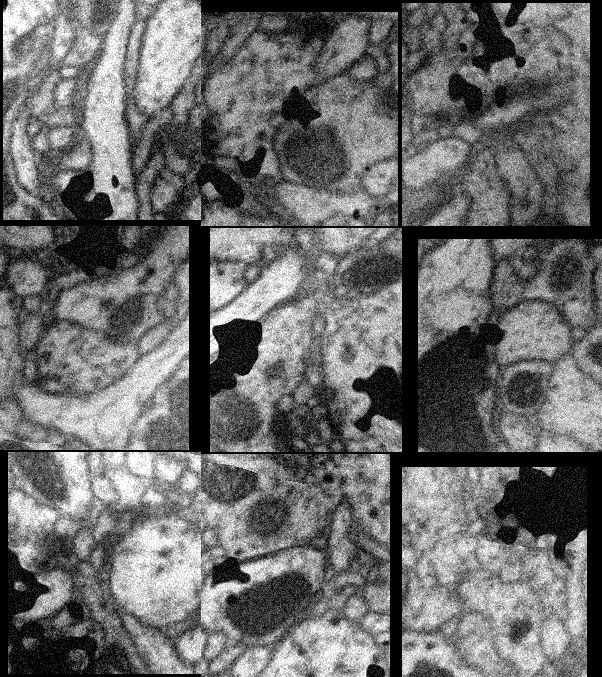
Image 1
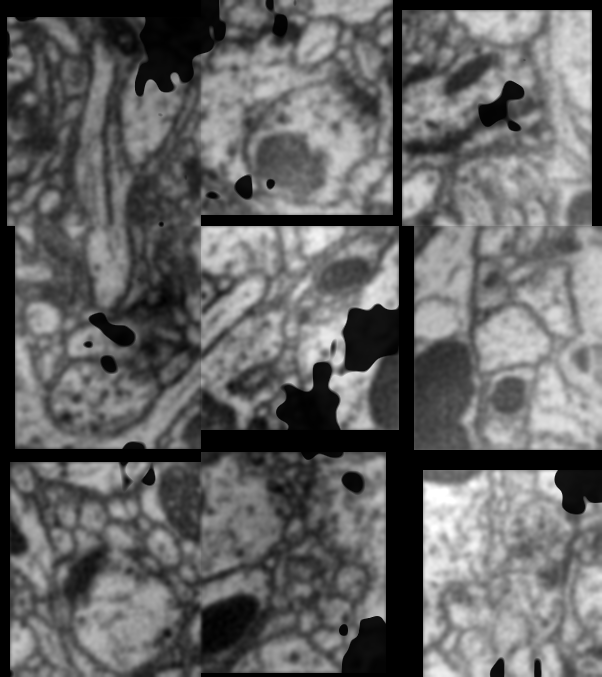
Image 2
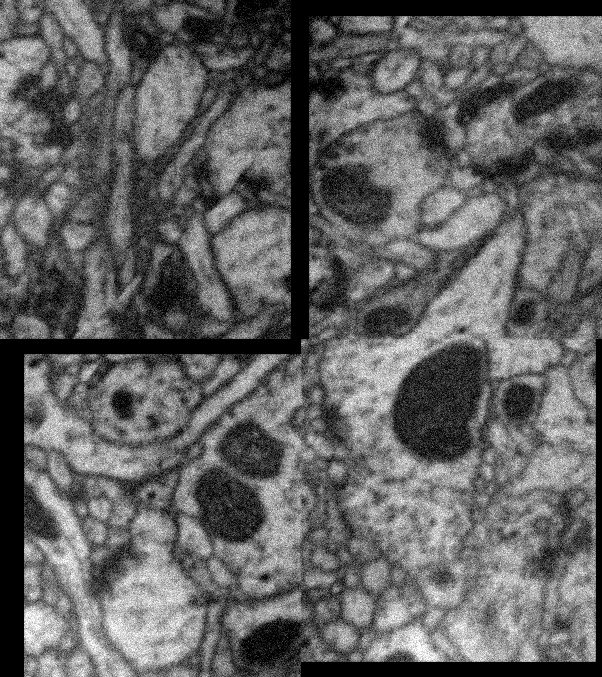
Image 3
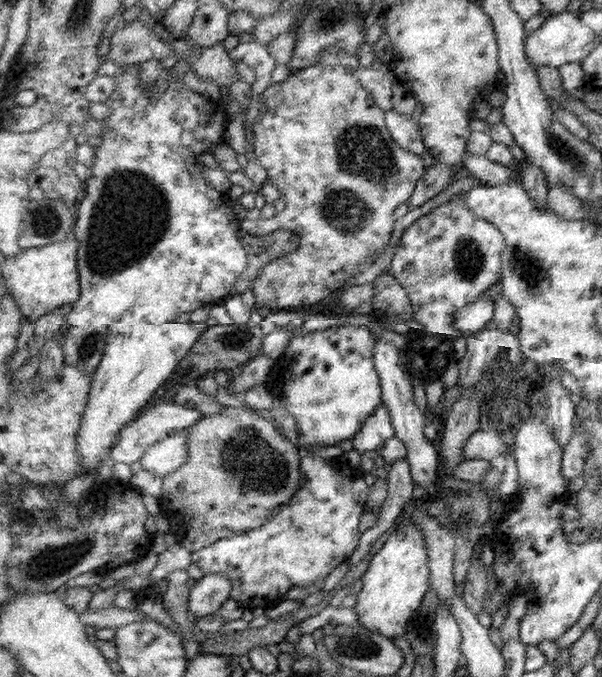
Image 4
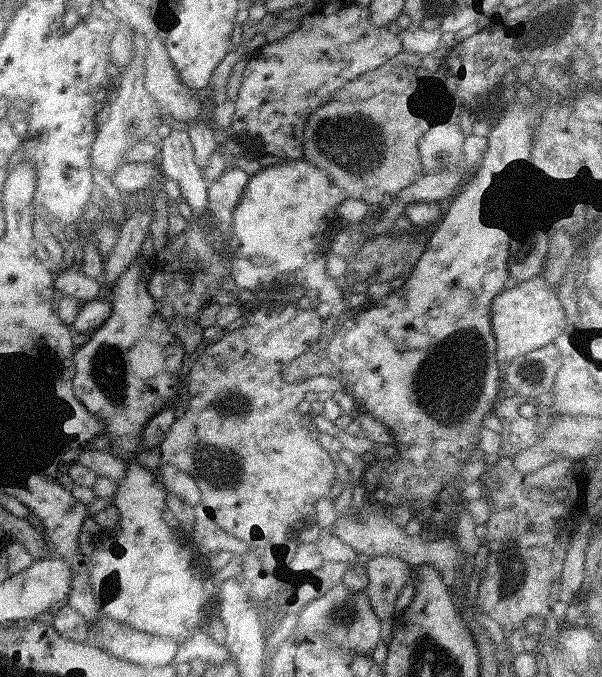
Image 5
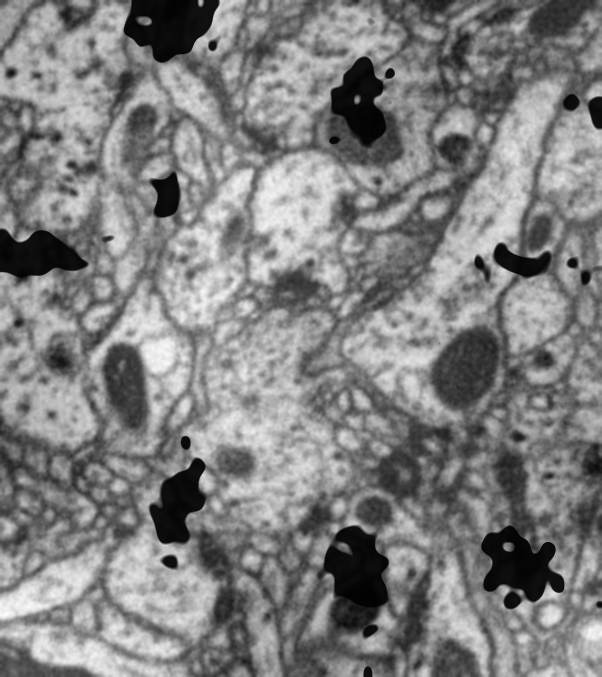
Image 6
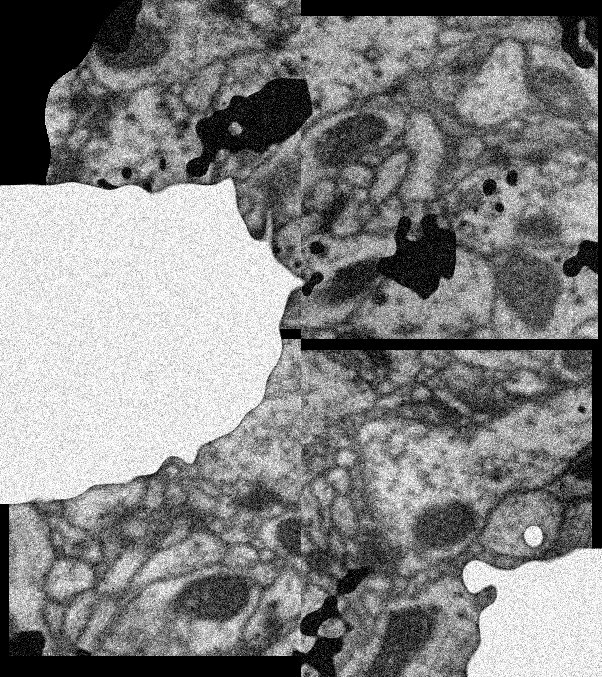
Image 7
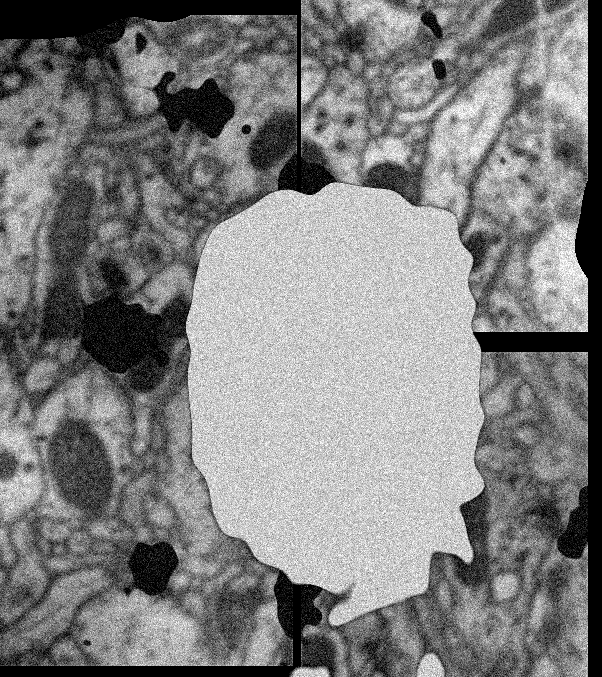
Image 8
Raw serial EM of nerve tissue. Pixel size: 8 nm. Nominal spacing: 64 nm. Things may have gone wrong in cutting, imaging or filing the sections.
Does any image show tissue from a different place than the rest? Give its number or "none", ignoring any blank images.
none

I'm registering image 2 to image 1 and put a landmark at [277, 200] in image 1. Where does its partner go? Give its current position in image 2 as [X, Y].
[252, 210]

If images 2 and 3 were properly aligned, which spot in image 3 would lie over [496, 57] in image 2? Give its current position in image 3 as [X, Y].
[570, 87]

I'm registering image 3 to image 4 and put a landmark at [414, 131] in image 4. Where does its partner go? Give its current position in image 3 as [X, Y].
[184, 531]

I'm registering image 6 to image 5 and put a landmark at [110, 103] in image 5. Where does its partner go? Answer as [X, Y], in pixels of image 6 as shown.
[119, 100]

